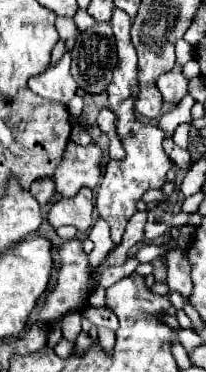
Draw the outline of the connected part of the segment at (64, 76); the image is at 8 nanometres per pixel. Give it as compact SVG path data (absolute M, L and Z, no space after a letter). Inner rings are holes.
M67 52L59 64L55 66L51 64L43 74L29 78L29 88L37 92L41 98L61 102L67 106L77 90L77 84L69 72L69 64L71 64L71 52Z

